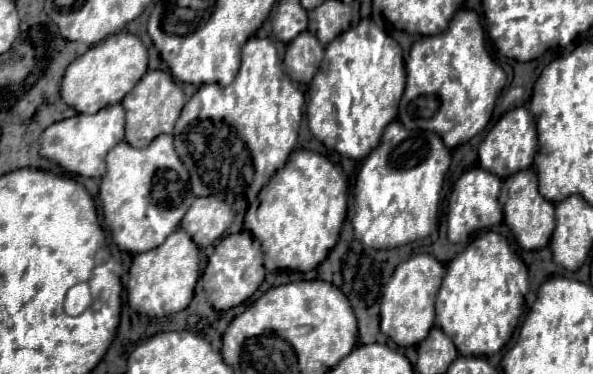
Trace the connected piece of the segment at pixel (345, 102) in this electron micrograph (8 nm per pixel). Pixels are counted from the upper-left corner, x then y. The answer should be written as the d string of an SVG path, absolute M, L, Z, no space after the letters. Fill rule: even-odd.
M363 18L355 28L339 34L327 48L325 58L317 76L311 82L307 96L307 120L313 136L323 142L329 150L335 150L347 158L363 160L373 148L379 146L383 130L389 122L397 118L399 100L405 90L405 64L401 46L385 34L385 30L377 28L371 18Z

